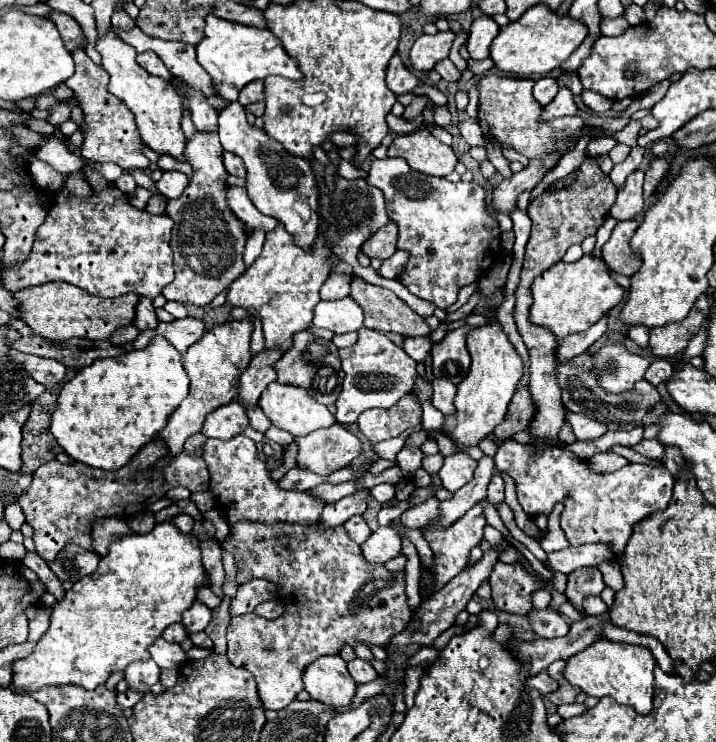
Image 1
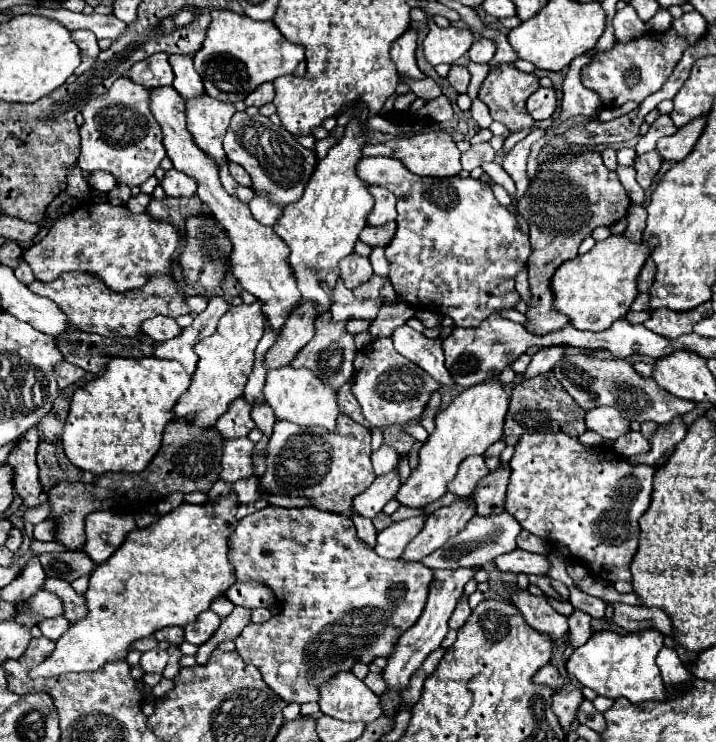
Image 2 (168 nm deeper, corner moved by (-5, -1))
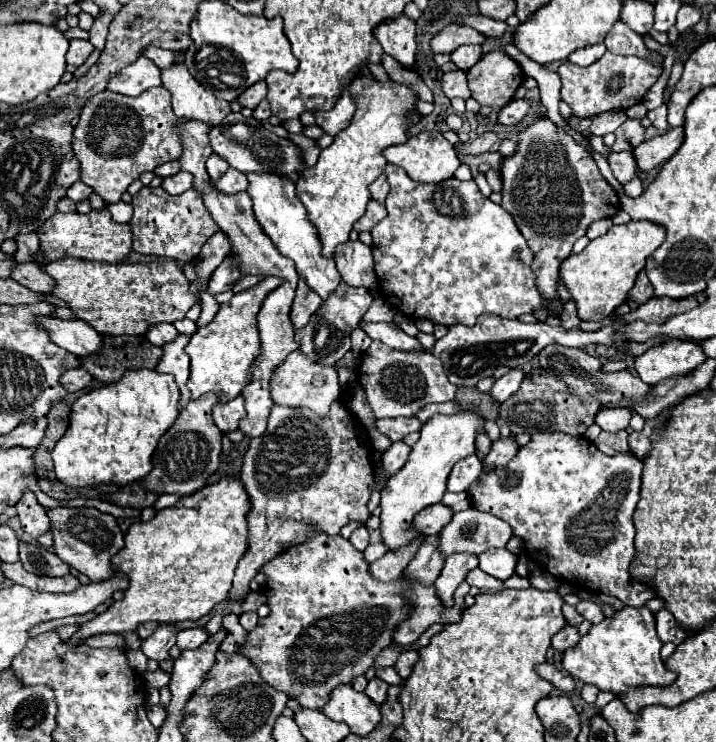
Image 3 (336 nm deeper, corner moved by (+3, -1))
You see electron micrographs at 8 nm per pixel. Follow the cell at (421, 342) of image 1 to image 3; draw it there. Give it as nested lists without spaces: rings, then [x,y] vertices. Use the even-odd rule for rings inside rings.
[[[361,322],[361,328],[373,338],[379,340],[395,350],[425,350],[417,338],[407,336],[397,324],[393,322]]]

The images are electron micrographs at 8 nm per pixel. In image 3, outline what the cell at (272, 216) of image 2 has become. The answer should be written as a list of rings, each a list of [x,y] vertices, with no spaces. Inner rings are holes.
[[[247,174],[249,196],[253,200],[253,210],[263,232],[273,240],[277,250],[295,262],[297,274],[307,282],[307,286],[327,300],[339,286],[341,278],[335,268],[335,262],[321,256],[321,244],[315,226],[307,220],[307,212],[299,198],[295,196],[295,184],[289,178],[275,174]]]

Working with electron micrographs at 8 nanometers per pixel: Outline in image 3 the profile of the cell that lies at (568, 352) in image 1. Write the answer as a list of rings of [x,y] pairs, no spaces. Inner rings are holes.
[[[513,368],[513,370],[509,370],[505,376],[501,376],[501,378],[493,384],[493,388],[491,388],[491,396],[493,396],[493,400],[497,400],[497,402],[505,402],[511,394],[515,394],[515,392],[519,390],[523,378],[525,378],[525,374],[523,374],[521,368]]]

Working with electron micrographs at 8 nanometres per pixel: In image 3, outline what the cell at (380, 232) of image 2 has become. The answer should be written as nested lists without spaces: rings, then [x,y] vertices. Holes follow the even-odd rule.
[[[371,200],[371,202],[367,204],[367,212],[355,222],[353,228],[355,228],[357,232],[369,232],[369,230],[373,230],[373,226],[377,226],[383,218],[385,218],[385,206],[379,204],[379,202],[375,202],[375,200]]]

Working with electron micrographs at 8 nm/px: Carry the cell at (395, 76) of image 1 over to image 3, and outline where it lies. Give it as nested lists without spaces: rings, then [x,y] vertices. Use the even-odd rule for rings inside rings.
[[[407,16],[385,20],[375,28],[375,38],[385,54],[399,60],[405,68],[415,64],[415,22]]]

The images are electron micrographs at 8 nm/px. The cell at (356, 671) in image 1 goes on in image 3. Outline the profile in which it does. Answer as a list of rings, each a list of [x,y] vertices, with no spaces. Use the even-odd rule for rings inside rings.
[[[375,676],[375,678],[369,680],[369,684],[367,684],[367,688],[365,688],[365,694],[367,694],[375,704],[383,704],[385,698],[387,698],[387,688],[389,688],[389,684]]]

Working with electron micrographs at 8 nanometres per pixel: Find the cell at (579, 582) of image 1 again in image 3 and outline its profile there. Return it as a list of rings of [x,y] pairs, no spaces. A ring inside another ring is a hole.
[[[565,626],[563,630],[559,630],[559,634],[555,634],[553,638],[553,648],[559,652],[565,652],[567,648],[573,648],[579,642],[579,630],[575,626]]]

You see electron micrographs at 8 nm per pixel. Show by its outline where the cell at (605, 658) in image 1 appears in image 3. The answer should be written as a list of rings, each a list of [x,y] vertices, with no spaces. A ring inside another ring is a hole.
[[[645,606],[623,608],[615,618],[605,618],[593,624],[591,630],[579,640],[577,646],[563,652],[563,668],[583,684],[593,684],[603,692],[613,692],[615,696],[627,692],[629,688],[657,686],[665,688],[677,676],[669,672],[659,658],[661,640],[655,632],[655,618]]]

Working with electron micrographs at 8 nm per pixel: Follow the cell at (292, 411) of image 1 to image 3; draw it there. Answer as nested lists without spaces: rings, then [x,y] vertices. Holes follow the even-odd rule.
[[[299,350],[291,352],[289,358],[273,370],[271,380],[269,380],[269,390],[271,390],[271,400],[273,404],[279,406],[289,406],[289,408],[309,408],[317,416],[327,416],[329,406],[339,398],[341,386],[337,382],[337,372],[333,366],[321,366],[317,362],[311,362],[305,354]]]

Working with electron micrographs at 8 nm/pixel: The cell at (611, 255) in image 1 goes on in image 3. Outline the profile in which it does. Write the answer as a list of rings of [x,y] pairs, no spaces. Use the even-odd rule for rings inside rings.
[[[645,270],[639,272],[637,282],[635,282],[635,286],[631,288],[631,292],[629,292],[629,298],[635,300],[637,304],[645,304],[647,300],[653,298],[653,286],[651,286],[651,282],[649,282]]]

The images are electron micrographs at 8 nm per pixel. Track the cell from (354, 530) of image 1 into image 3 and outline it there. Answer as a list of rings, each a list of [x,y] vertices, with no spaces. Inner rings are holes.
[[[361,526],[361,528],[357,528],[357,530],[353,530],[351,532],[351,536],[349,536],[349,542],[357,548],[357,550],[365,550],[365,546],[369,544],[369,534],[367,534],[367,528],[365,526]]]

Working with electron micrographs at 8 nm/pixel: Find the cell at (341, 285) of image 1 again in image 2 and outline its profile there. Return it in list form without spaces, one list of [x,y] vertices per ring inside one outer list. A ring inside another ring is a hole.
[[[355,252],[345,256],[339,266],[341,266],[341,278],[349,290],[357,288],[359,284],[367,282],[373,276],[373,268],[371,268],[369,258],[359,256]]]

